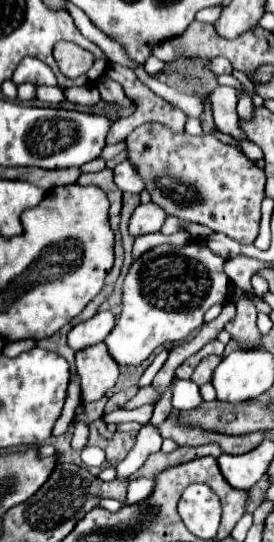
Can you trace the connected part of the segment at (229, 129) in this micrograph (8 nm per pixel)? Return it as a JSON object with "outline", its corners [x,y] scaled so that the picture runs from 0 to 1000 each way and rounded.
{"outline":[[[792,159],[755,181],[763,181],[763,192],[770,192],[770,210],[777,210],[785,232],[799,232],[799,240],[814,247],[836,247],[836,251],[850,251],[872,262],[909,258],[894,251],[894,244],[880,240],[872,221],[865,221],[865,203],[858,203],[865,177],[858,177],[858,162]]]}

